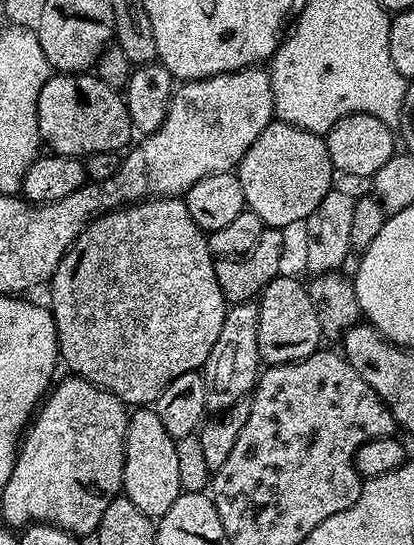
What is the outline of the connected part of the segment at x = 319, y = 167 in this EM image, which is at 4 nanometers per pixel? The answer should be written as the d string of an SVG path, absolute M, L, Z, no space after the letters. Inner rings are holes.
M276 119L270 121L269 126L259 135L259 139L255 139L255 143L251 143L247 155L243 155L235 172L243 187L246 209L259 215L262 226L282 231L288 230L288 225L300 226L305 222L311 211L315 211L315 207L323 203L323 195L327 195L335 185L335 170L325 146L325 137Z

